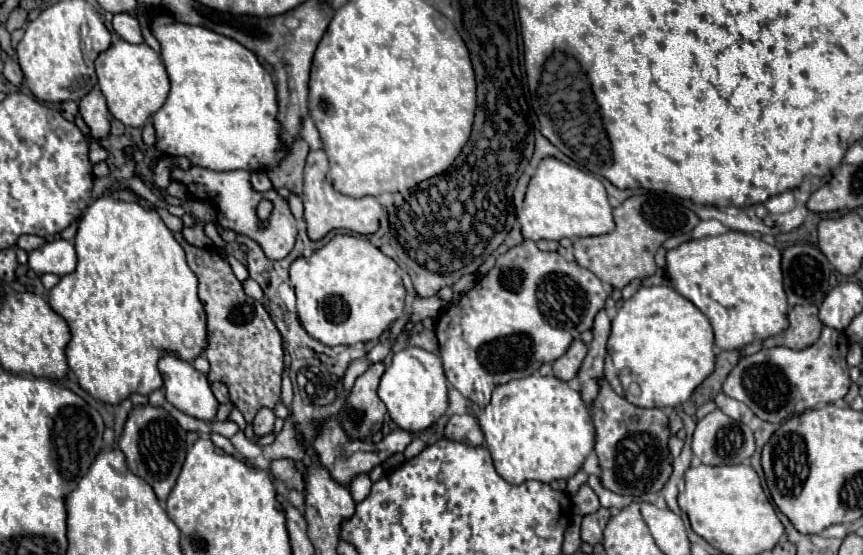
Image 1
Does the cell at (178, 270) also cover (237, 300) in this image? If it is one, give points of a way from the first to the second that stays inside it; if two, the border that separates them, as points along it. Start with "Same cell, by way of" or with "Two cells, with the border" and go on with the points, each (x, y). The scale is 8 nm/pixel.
Two cells, with the border (175, 233), (175, 237), (185, 250), (188, 266), (198, 279), (198, 296), (206, 311), (207, 346), (203, 355)

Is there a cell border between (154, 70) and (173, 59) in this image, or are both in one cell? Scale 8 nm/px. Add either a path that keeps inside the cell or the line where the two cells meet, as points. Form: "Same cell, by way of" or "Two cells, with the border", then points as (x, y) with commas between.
Two cells, with the border (151, 118), (162, 108), (164, 102), (168, 99), (171, 88), (169, 76), (161, 55)

